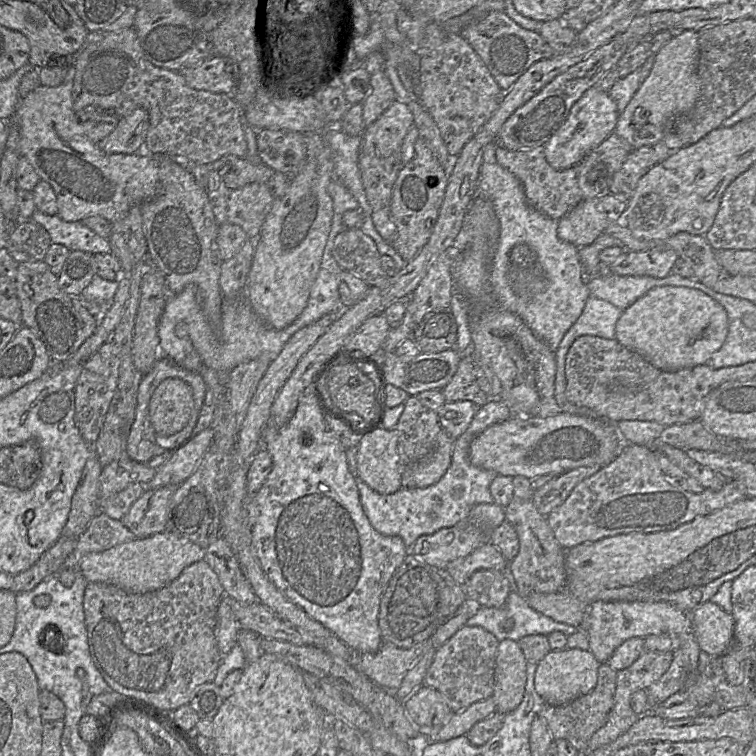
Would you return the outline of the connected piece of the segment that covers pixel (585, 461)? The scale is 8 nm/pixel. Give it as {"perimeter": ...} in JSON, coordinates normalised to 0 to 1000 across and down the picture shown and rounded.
{"perimeter":[[[741,546],[726,552],[679,550],[672,556],[652,561],[632,574],[620,590],[620,610],[627,616],[651,622],[657,628],[694,630],[701,635],[722,628],[741,628],[771,616],[802,616],[821,598],[827,586],[813,560],[795,553]]]}

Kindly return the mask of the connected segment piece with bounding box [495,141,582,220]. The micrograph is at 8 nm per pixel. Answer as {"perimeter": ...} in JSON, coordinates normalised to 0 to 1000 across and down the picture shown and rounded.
{"perimeter":[[[656,188],[657,216],[681,231],[692,243],[700,270],[717,283],[739,291],[770,265],[762,220],[747,225],[733,224],[722,212],[720,192],[684,200],[671,198]]]}

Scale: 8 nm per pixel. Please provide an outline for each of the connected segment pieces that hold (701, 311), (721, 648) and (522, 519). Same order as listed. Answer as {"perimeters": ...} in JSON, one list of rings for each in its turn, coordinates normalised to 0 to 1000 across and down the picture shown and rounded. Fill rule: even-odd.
{"perimeters":[[[[873,378],[861,382],[823,411],[815,427],[813,448],[825,459],[851,471],[866,487],[876,491],[896,491],[935,481],[959,452],[963,437],[960,410],[931,386],[902,378]]],[[[939,795],[915,810],[918,843],[927,861],[940,869],[962,862],[970,852],[970,815]]],[[[679,659],[668,672],[669,689],[685,708],[687,729],[671,746],[683,771],[683,783],[693,792],[704,784],[734,784],[749,770],[747,726],[735,714],[721,683],[708,672],[705,661]]]]}

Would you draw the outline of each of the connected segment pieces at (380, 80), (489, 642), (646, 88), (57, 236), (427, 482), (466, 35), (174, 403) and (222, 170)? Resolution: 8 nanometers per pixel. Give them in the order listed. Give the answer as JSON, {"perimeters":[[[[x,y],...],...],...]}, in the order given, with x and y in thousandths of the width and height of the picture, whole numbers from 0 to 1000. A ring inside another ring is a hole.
{"perimeters":[[[[507,93],[491,98],[489,115],[489,123],[478,136],[483,168],[496,161],[522,132],[520,114]]],[[[614,827],[578,857],[560,906],[582,915],[599,943],[649,922],[659,853],[660,848],[639,831]]],[[[917,40],[894,42],[866,71],[866,81],[857,102],[817,153],[813,176],[835,198],[864,193],[888,173],[894,156],[910,151],[918,143],[926,124],[923,77],[923,42]]],[[[46,276],[41,290],[56,298],[69,321],[82,323],[93,332],[107,331],[124,335],[147,333],[142,315],[136,315],[110,296],[108,292],[86,292],[78,284],[65,284]]],[[[582,569],[574,597],[563,606],[532,619],[532,644],[563,646],[579,638],[594,619],[602,581]]],[[[652,15],[647,17],[638,26],[612,37],[607,46],[628,66],[664,119],[672,119],[706,83],[717,78],[730,77],[737,71],[712,41],[697,40],[687,34],[667,16]]],[[[238,500],[216,503],[201,521],[197,549],[205,573],[225,578],[249,561],[255,545],[255,519]]],[[[298,205],[278,218],[296,243],[304,250],[315,250],[335,241],[352,242],[365,229],[348,216],[337,217],[324,208]]]]}

